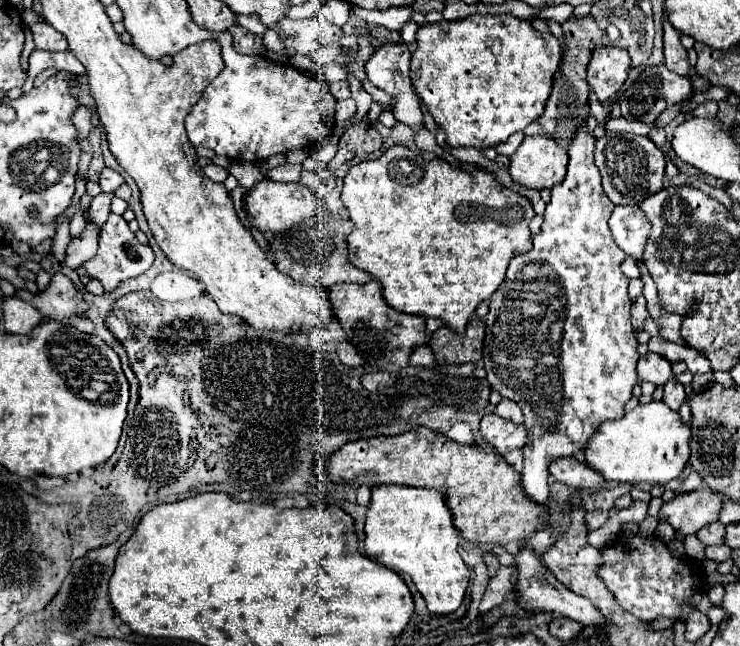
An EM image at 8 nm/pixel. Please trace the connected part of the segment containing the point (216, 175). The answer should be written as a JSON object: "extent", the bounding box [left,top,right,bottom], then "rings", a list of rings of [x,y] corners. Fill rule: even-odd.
{"extent":[203,165,227,183],"rings":[[[207,165],[207,167],[203,167],[203,173],[211,179],[211,181],[217,181],[217,183],[223,183],[225,179],[227,179],[227,171],[223,169],[223,167],[219,167],[219,165]]]}

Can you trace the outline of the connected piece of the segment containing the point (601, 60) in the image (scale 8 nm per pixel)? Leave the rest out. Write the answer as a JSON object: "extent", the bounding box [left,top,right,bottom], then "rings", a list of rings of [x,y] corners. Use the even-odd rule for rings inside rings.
{"extent":[587,47,631,103],"rings":[[[595,47],[591,63],[587,67],[587,81],[601,103],[617,95],[627,79],[629,67],[631,59],[627,51],[621,51],[619,47]]]}

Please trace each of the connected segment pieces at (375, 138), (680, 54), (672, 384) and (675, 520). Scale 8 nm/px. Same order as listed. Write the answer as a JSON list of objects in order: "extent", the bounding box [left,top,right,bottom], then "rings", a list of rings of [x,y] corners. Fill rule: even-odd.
[{"extent":[327,119,383,169],"rings":[[[363,119],[343,133],[343,137],[339,141],[339,151],[327,167],[329,169],[339,169],[345,161],[349,161],[353,157],[369,155],[369,153],[381,149],[381,145],[383,145],[381,135]]]},{"extent":[663,19,709,91],"rings":[[[663,19],[663,49],[665,49],[665,65],[671,71],[679,75],[691,75],[697,91],[705,91],[709,87],[709,83],[705,83],[705,79],[701,79],[689,65],[687,49],[679,41],[679,31],[667,19]]]},{"extent":[663,379,685,409],"rings":[[[671,379],[667,385],[665,385],[665,395],[663,395],[663,401],[671,407],[671,409],[679,409],[681,403],[685,401],[685,389],[683,385],[677,381],[677,379]]]},{"extent":[659,487,721,535],"rings":[[[705,487],[691,493],[679,493],[675,499],[663,503],[659,517],[683,535],[691,535],[697,533],[701,527],[717,521],[719,511],[721,493]]]}]

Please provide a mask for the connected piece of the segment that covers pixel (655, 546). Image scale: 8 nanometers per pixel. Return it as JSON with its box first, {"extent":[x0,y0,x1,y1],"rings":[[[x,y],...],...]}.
{"extent":[597,535,703,623],"rings":[[[631,535],[623,541],[615,541],[607,547],[601,549],[603,555],[603,565],[597,569],[597,575],[601,577],[601,581],[609,587],[609,591],[613,593],[613,597],[617,599],[617,603],[633,613],[637,619],[651,623],[657,617],[667,617],[667,619],[675,619],[675,621],[685,621],[687,615],[691,611],[695,611],[693,605],[693,597],[703,589],[703,577],[701,577],[701,569],[699,565],[687,565],[687,559],[675,555],[663,541],[653,541],[647,535]]]}

